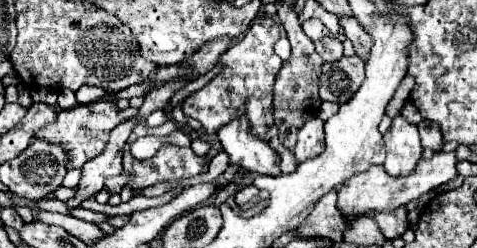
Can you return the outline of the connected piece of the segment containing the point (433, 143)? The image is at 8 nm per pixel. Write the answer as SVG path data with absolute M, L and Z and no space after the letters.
M421 121L417 127L419 127L419 133L421 133L421 145L424 149L429 148L434 152L442 150L444 141L441 139L441 129L437 129L435 123Z

